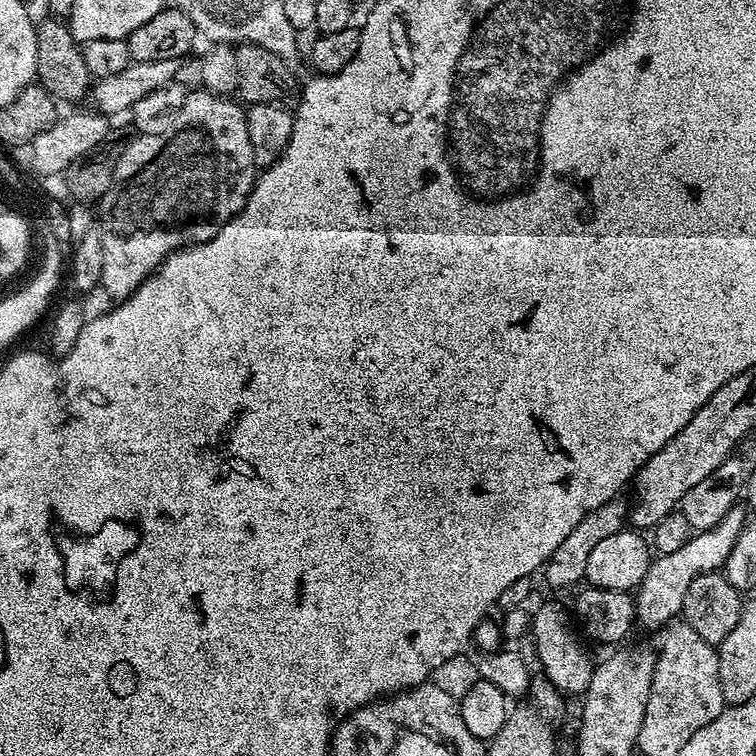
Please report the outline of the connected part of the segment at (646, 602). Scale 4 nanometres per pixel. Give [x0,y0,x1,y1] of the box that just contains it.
[634,506,746,630]

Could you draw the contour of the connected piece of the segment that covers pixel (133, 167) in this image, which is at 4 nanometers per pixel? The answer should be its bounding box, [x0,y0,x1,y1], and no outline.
[98,91,258,302]

